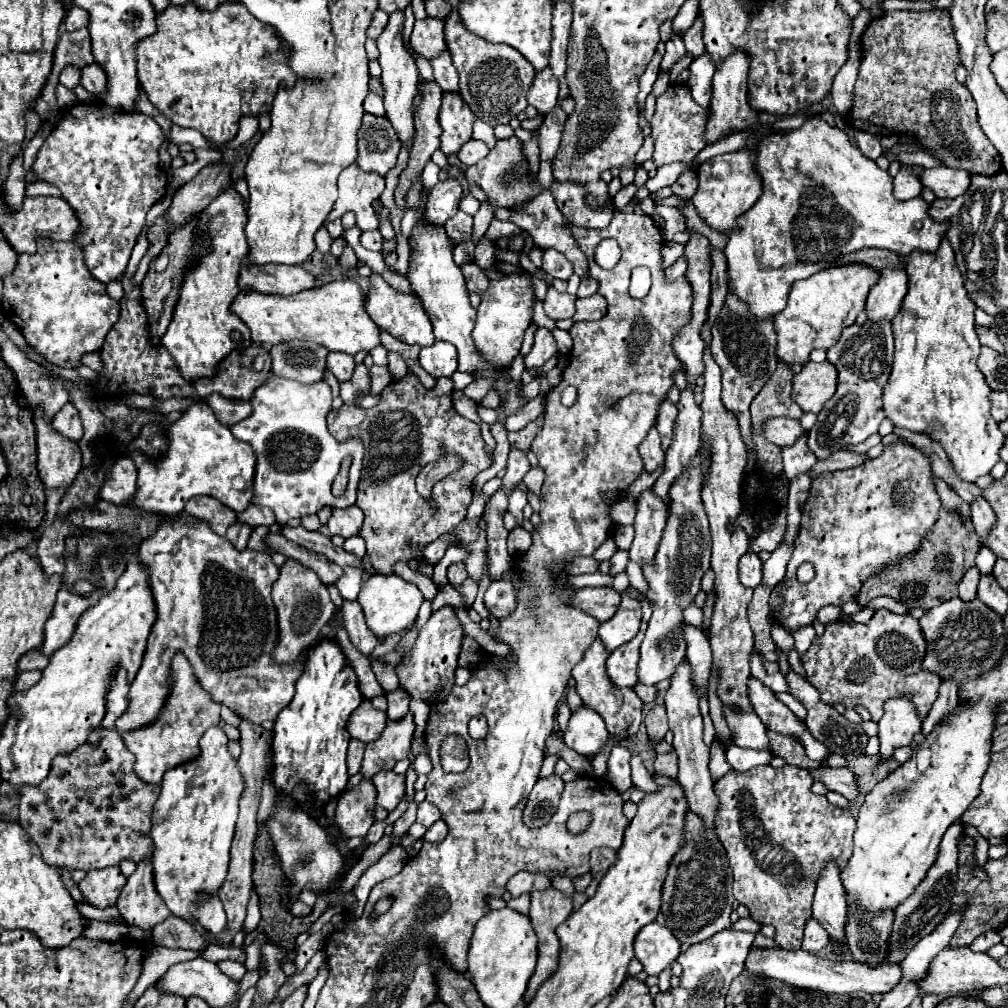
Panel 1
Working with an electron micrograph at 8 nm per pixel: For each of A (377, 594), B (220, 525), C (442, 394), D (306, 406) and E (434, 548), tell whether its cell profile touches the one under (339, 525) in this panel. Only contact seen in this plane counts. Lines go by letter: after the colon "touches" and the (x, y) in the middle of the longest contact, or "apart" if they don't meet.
A: apart
B: apart
C: touches (363, 515)
D: touches (343, 507)
E: apart

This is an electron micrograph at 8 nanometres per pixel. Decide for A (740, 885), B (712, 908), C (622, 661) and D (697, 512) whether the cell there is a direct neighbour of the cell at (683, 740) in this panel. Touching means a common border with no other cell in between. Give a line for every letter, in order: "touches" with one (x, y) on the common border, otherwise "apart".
A: touches (718, 803)
B: touches (700, 819)
C: apart
D: touches (676, 667)

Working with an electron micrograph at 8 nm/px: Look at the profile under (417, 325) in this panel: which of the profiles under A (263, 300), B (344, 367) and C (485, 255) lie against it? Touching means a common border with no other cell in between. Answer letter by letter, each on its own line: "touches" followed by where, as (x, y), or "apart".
A: touches (369, 315)
B: apart
C: apart

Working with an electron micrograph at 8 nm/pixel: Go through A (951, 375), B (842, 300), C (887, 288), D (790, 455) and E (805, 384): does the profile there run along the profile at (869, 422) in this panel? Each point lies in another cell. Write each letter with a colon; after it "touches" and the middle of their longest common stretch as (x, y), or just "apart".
A: touches (890, 371)
B: touches (840, 335)
C: touches (879, 322)
D: touches (809, 447)
E: touches (836, 385)

